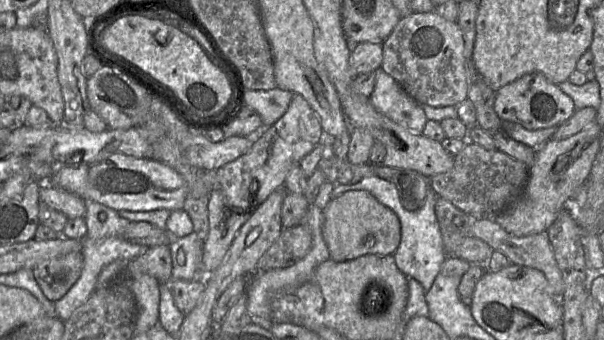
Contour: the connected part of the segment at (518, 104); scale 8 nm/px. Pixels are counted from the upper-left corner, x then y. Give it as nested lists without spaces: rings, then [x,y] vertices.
[[[529,73],[496,91],[494,110],[502,121],[515,122],[526,129],[542,129],[565,122],[575,112],[575,106],[572,98],[542,73]]]

